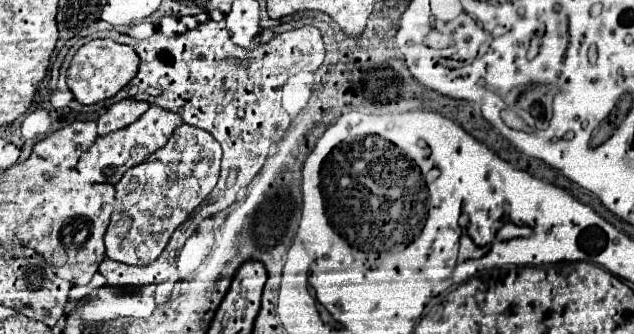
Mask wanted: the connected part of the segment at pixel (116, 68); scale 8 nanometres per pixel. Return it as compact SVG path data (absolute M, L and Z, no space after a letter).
M92 39L76 51L68 67L66 81L76 101L84 105L92 105L92 103L114 97L124 85L128 85L128 81L136 75L138 65L140 65L140 59L136 51L132 51L132 47L120 45L110 39Z

